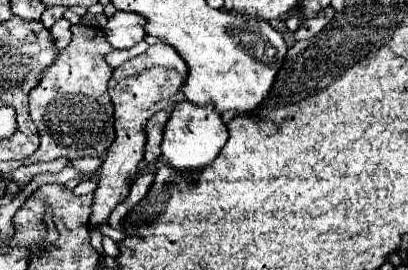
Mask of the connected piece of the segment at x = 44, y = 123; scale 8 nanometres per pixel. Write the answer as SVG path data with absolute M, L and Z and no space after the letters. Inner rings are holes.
M76 24L70 30L72 42L40 74L40 84L30 90L30 118L40 130L40 146L22 164L50 162L60 156L70 160L100 156L114 142L114 108L106 90L112 68L104 62L112 46L100 28Z

